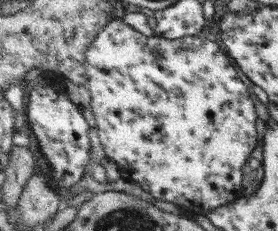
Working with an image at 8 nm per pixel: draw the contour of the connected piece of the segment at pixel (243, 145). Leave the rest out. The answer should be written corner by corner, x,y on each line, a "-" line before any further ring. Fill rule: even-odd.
123,17
115,18
97,35
88,50
88,82
87,87
92,96
90,104
96,119
100,141
103,143
107,158
114,160
120,166
122,179
130,180
138,184
154,199
173,203
176,206
184,206
191,210
199,210
203,214
209,214
214,209
233,203
243,195
243,166
251,158
251,152
259,144
259,132
257,132
257,110
251,100
249,88
237,78
237,68
231,64
229,56
221,50
221,46
214,40
197,36
186,36
179,39
169,37
147,36
132,26
129,26

